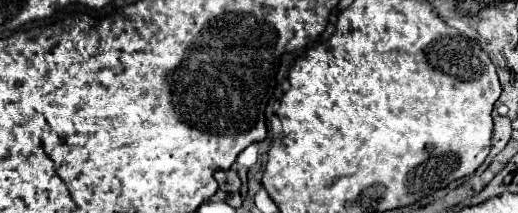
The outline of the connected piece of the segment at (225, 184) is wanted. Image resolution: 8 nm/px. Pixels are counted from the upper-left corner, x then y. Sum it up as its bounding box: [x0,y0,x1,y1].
[216,168,242,194]

